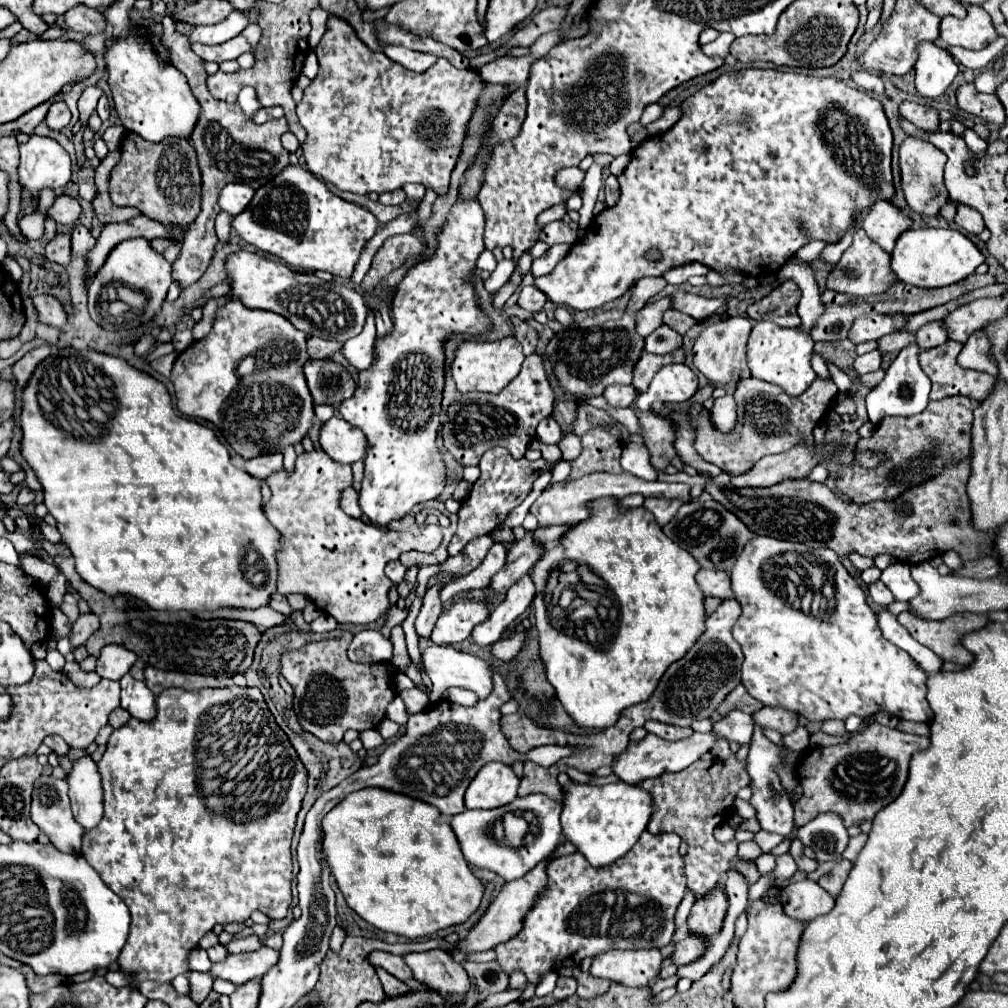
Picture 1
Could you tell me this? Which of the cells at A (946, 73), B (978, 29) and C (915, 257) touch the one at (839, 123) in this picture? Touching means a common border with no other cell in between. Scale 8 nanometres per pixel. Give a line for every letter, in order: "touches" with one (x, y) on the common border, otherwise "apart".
A: apart
B: apart
C: apart

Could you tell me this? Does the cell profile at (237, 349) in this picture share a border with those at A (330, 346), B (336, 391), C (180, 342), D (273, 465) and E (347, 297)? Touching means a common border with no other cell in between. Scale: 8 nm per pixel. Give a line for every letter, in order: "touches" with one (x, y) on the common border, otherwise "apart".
A: touches (306, 347)
B: touches (307, 383)
C: touches (186, 348)
D: touches (262, 454)
E: touches (272, 311)

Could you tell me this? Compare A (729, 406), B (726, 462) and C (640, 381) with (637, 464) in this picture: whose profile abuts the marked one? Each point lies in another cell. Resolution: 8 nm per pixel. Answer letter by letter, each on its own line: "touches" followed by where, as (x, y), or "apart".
A: apart
B: apart
C: apart

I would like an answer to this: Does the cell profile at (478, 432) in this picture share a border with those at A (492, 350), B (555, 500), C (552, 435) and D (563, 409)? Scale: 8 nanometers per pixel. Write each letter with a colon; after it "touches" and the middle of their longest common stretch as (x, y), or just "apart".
A: touches (502, 388)
B: apart
C: touches (539, 423)
D: touches (553, 407)

